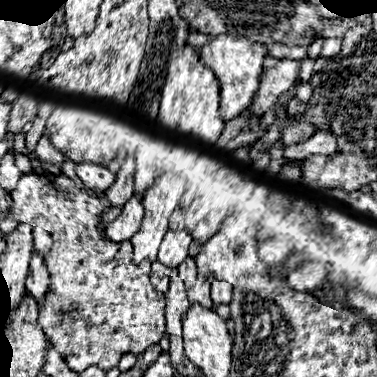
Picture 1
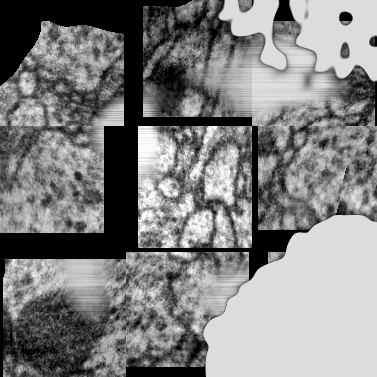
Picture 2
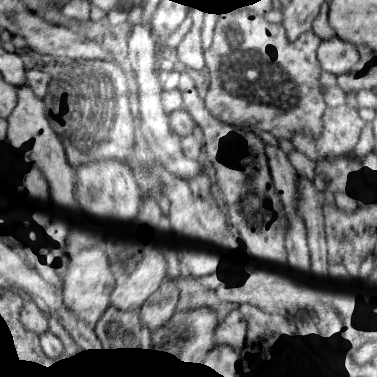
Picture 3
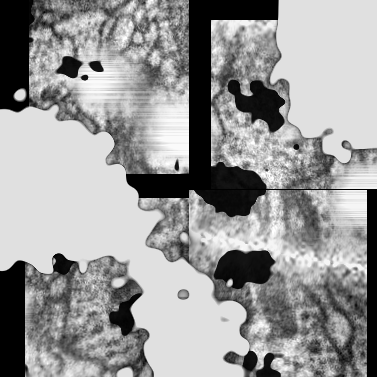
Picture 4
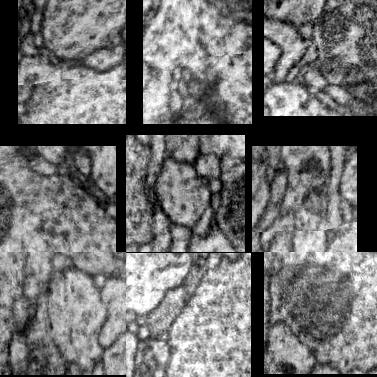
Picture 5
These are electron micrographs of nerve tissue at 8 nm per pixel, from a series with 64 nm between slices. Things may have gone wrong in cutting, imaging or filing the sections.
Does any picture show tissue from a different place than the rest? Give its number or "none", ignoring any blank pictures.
3

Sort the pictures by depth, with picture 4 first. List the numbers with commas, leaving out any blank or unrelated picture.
4, 1, 5, 2

